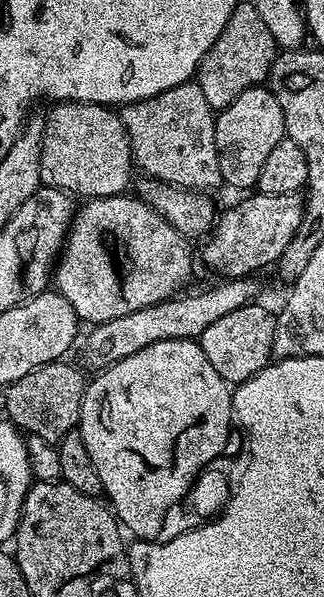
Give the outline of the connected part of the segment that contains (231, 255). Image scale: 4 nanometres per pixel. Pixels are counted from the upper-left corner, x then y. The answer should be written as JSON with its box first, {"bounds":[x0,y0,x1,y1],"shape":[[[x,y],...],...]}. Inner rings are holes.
{"bounds":[199,192,305,279],"shape":[[[300,192],[291,194],[249,193],[246,199],[238,201],[234,207],[223,210],[204,240],[205,248],[199,251],[199,259],[206,263],[217,277],[244,279],[256,276],[265,266],[276,264],[277,259],[287,249],[299,221],[303,217],[305,201]]]}

